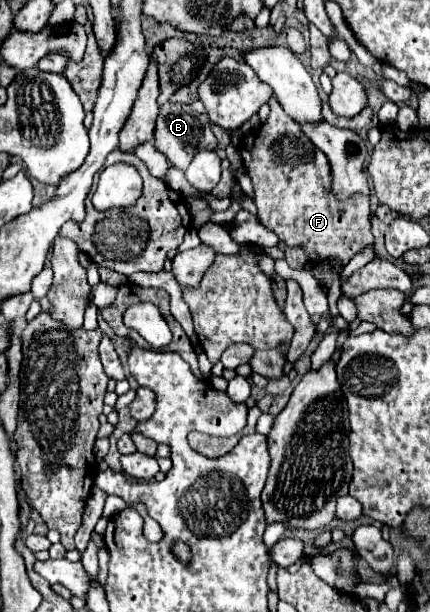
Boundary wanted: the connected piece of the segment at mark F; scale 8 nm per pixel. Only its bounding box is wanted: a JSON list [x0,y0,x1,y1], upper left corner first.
[238,97,374,271]

